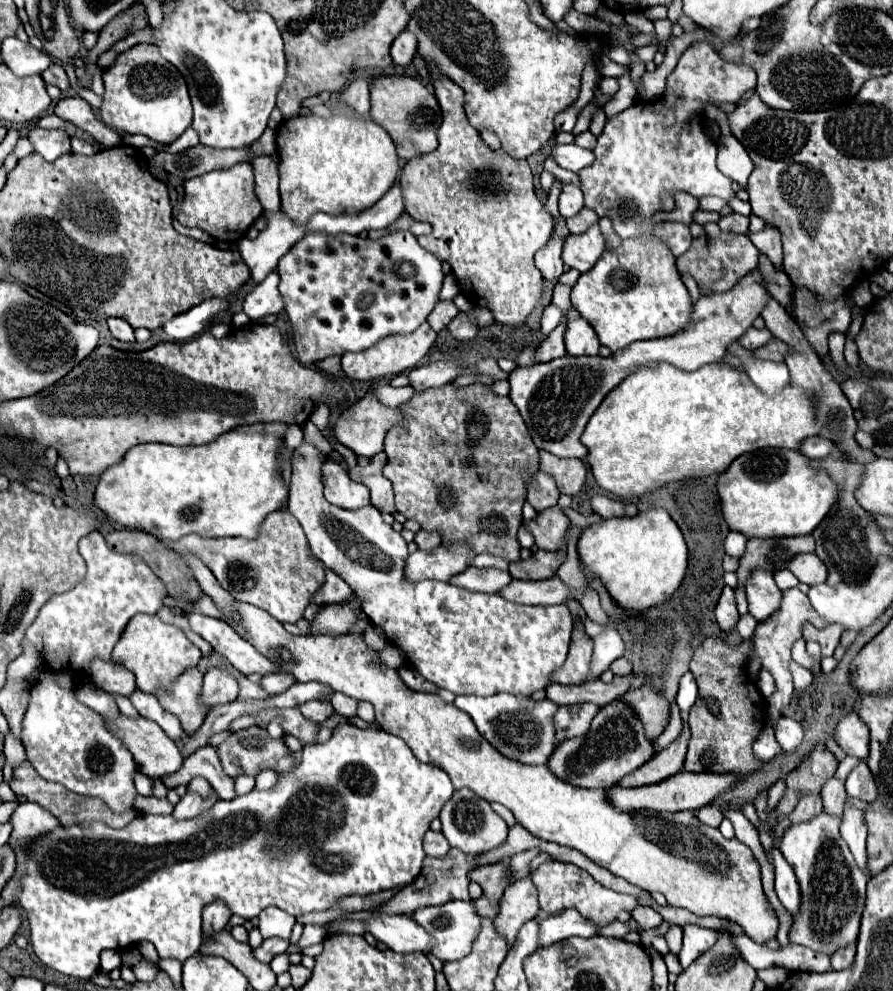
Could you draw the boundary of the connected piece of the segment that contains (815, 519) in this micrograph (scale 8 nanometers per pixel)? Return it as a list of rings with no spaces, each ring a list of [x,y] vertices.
[[[762,448],[742,454],[718,476],[716,490],[728,528],[748,538],[810,534],[838,496],[838,486],[830,482],[826,472],[814,470],[810,460],[798,454],[798,450],[782,448]]]

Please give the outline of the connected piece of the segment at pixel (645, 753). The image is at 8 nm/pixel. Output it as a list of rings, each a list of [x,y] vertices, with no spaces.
[[[614,700],[600,708],[600,712],[594,716],[590,732],[582,738],[570,738],[556,746],[554,754],[548,758],[546,766],[548,770],[558,776],[560,780],[578,786],[578,788],[610,788],[616,782],[620,782],[626,774],[640,768],[644,762],[648,762],[654,756],[654,746],[644,738],[642,724],[632,714],[632,710],[620,702]]]

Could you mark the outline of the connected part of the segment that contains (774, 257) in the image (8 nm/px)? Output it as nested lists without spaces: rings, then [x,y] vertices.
[[[766,224],[764,230],[756,232],[756,234],[748,234],[748,238],[752,240],[752,244],[770,258],[770,262],[774,266],[780,266],[782,264],[782,250],[778,250],[780,244],[780,232],[772,226],[772,224]]]

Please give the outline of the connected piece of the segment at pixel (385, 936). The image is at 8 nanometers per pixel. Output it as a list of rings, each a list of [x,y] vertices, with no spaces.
[[[378,914],[366,920],[368,932],[388,944],[394,952],[410,954],[410,952],[430,952],[434,948],[434,938],[418,926],[410,916],[388,916]]]

